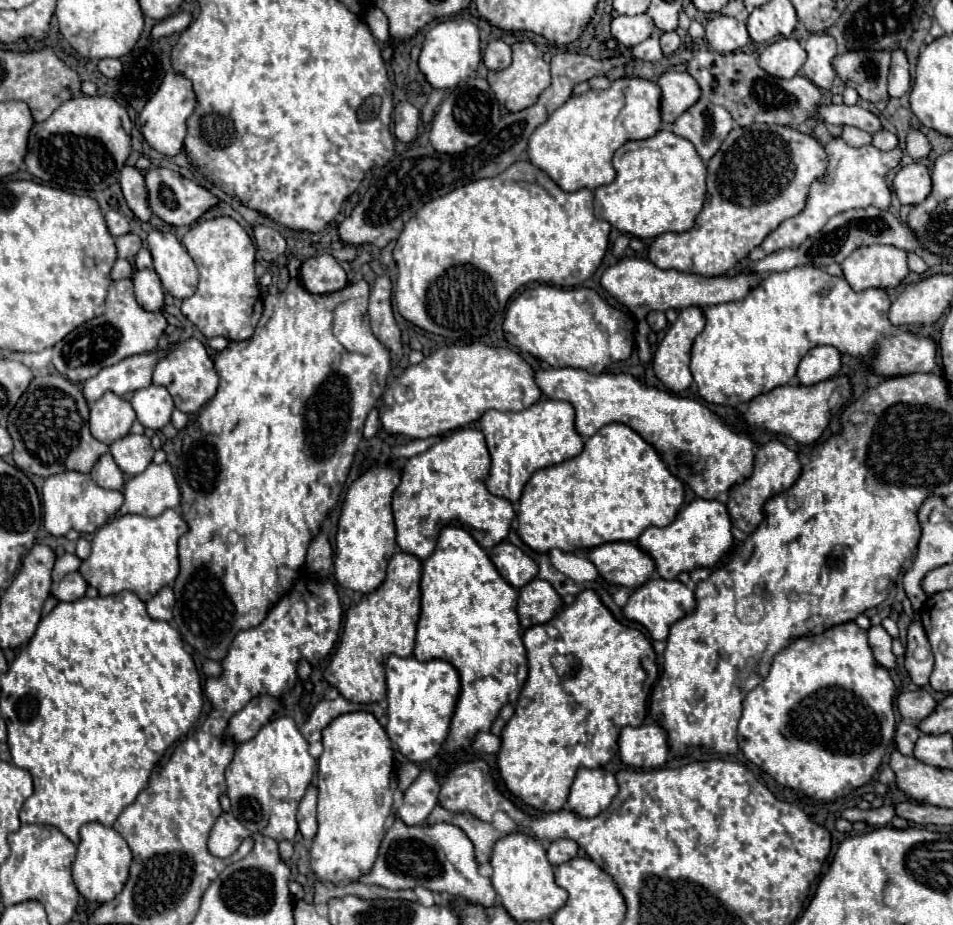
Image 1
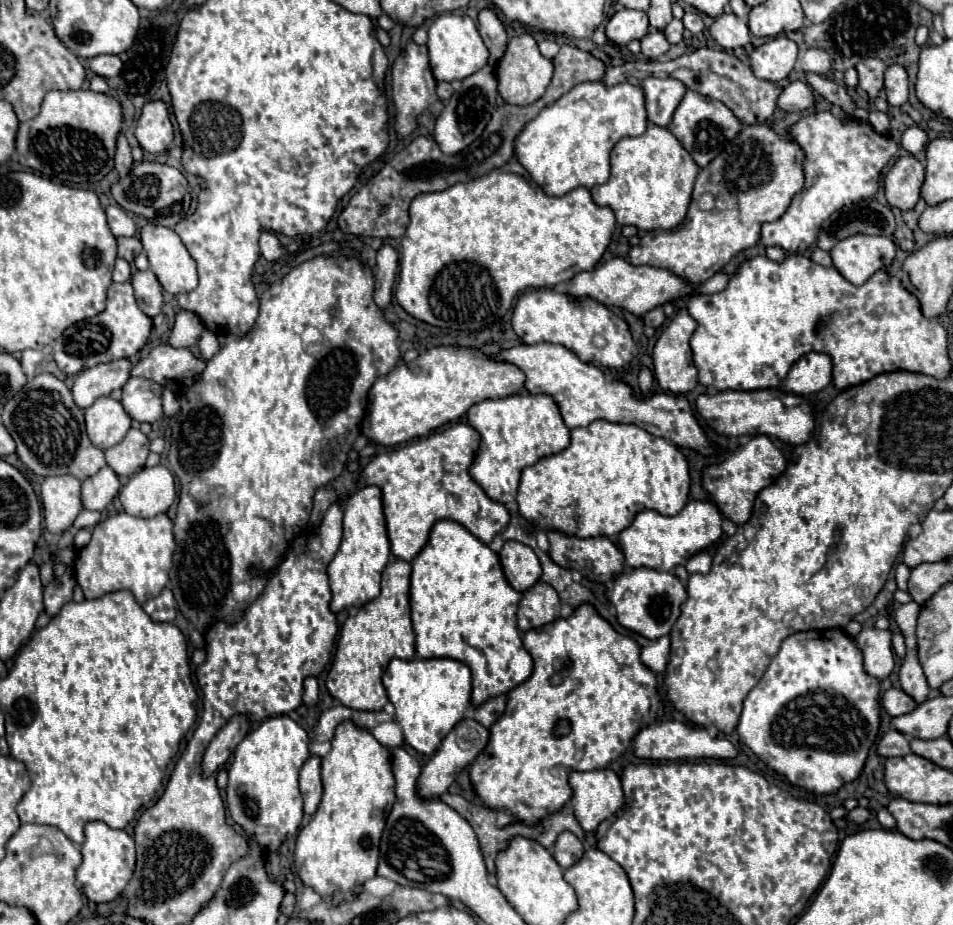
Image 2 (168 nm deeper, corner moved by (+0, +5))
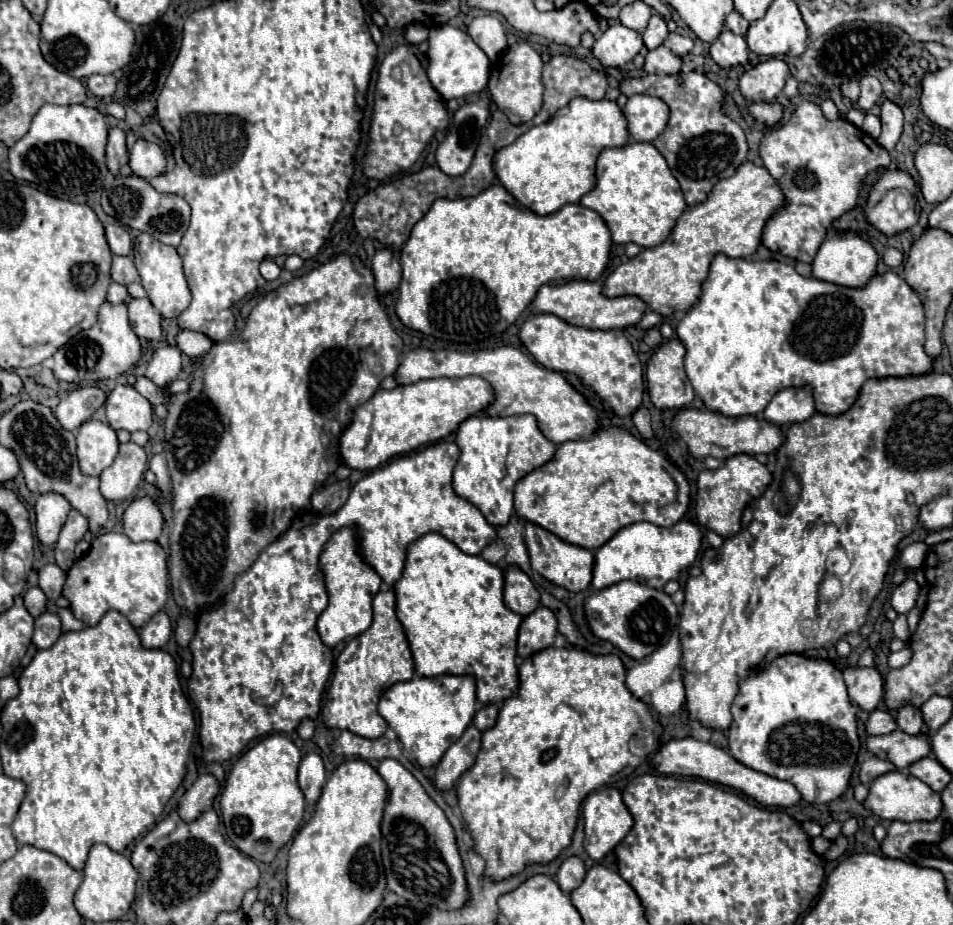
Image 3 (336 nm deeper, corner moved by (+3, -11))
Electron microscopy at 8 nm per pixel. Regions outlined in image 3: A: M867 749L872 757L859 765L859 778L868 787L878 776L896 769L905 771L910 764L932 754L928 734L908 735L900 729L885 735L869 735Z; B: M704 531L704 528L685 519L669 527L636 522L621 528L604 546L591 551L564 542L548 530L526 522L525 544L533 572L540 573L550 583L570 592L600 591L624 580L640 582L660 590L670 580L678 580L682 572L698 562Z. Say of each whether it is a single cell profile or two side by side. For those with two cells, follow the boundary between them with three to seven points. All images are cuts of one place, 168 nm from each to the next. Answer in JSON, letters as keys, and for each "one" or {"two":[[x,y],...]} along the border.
{"A":{"two":[[872,755],[886,758],[896,768]]},"B":{"two":[[595,551],[593,554],[592,589]]}}

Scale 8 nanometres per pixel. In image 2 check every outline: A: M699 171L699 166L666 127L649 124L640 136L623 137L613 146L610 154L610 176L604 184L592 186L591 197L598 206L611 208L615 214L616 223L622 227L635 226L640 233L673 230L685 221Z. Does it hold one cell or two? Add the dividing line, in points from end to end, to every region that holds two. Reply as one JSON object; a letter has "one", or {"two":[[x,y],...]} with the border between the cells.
{"A":"one"}

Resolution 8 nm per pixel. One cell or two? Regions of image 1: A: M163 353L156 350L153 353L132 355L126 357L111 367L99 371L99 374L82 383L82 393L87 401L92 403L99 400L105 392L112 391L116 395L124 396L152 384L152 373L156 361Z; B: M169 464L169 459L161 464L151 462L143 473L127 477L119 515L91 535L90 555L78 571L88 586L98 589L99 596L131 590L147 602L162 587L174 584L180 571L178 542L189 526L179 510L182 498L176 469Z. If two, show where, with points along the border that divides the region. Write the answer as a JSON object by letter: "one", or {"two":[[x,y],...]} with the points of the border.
{"A":"one","B":{"two":[[178,509],[165,508],[155,516],[136,513],[119,515]]}}

